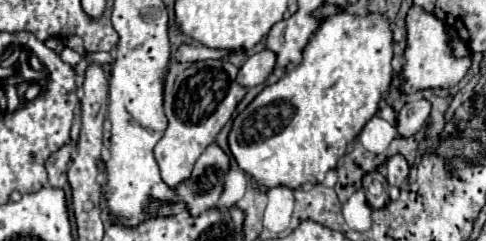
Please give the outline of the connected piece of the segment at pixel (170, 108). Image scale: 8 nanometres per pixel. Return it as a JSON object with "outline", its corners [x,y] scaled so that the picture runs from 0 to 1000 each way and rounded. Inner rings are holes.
{"outline":[[[469,249],[350,266],[337,365],[346,531],[317,614],[333,747],[346,772],[358,780],[366,755],[383,747],[395,722],[407,647],[440,589],[457,523],[477,490],[477,465],[506,390],[506,365],[486,340],[486,307],[490,282]]]}

